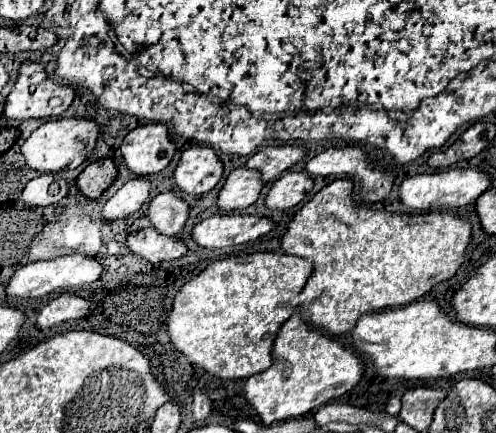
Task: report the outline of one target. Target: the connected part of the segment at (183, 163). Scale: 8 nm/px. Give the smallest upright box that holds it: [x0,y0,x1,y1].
[174,147,224,195]

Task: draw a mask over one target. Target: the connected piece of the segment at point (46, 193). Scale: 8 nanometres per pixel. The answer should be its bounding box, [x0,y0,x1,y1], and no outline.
[22,173,68,207]

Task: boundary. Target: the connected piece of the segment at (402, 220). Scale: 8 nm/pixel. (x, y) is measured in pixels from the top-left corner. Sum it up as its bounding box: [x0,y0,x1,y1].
[282,179,472,335]

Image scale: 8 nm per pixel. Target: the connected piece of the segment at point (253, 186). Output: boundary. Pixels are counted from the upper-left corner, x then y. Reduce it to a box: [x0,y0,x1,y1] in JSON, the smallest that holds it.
[218,167,264,211]

